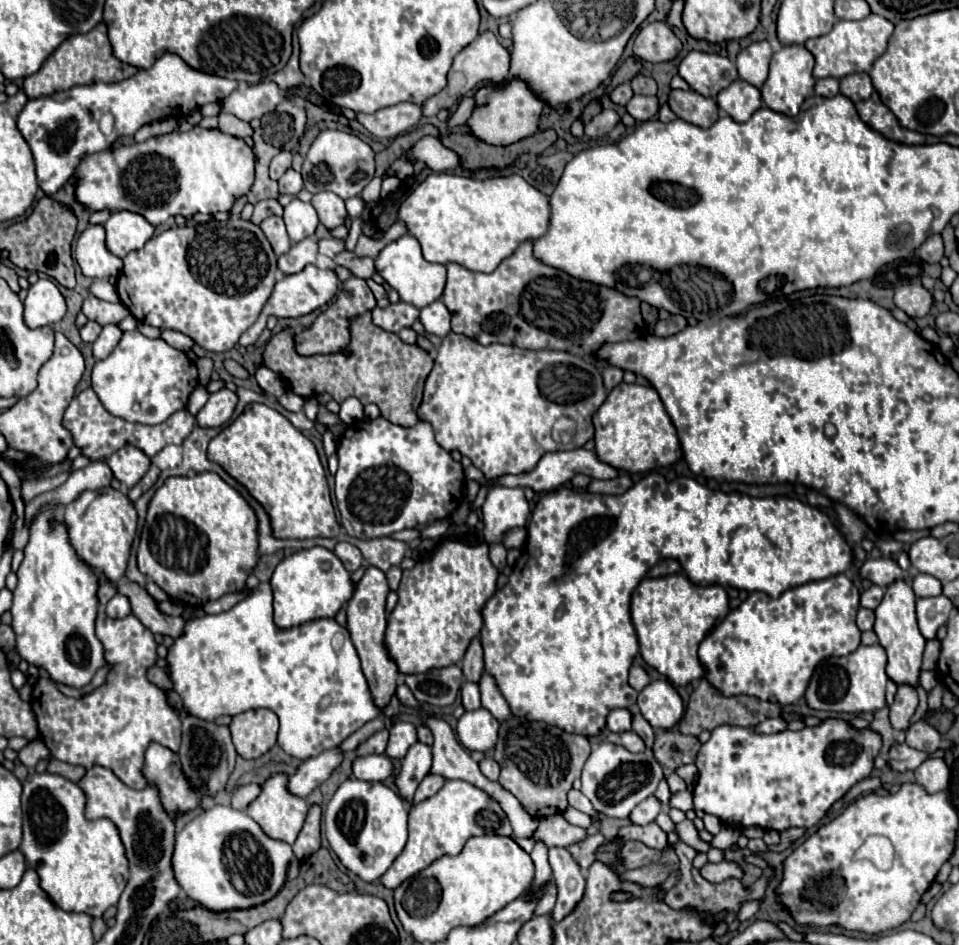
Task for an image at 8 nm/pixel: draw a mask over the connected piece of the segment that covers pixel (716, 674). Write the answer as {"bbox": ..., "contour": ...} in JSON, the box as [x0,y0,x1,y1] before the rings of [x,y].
{"bbox":[698,575,860,707],"contour":[[[846,575],[798,585],[784,591],[778,599],[772,599],[762,591],[754,591],[700,643],[698,657],[706,671],[704,679],[712,681],[712,685],[716,685],[716,689],[720,689],[726,697],[744,693],[782,707],[794,705],[804,699],[804,689],[808,689],[808,681],[820,661],[842,657],[858,649],[860,629],[856,629],[856,609],[860,609],[860,591]]]}

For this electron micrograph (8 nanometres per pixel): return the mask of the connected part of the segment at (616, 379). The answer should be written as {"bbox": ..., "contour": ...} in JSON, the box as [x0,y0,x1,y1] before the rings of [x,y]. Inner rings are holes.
{"bbox":[602,365,622,391],"contour":[[[608,365],[608,367],[602,371],[602,377],[604,377],[606,389],[612,391],[618,383],[622,383],[622,369],[620,369],[620,367],[614,367],[614,365]]]}

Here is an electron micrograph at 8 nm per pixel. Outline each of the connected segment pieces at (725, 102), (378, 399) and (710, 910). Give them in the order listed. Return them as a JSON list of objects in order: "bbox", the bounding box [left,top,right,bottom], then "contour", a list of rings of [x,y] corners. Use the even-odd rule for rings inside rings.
[{"bbox":[716,79,762,123],"contour":[[[742,79],[734,81],[730,87],[720,91],[716,101],[718,107],[724,109],[738,123],[748,121],[748,117],[752,117],[752,113],[756,113],[762,107],[760,91]]]},{"bbox":[262,311,434,427],"contour":[[[368,311],[368,313],[362,313],[360,317],[354,317],[350,321],[350,343],[348,343],[346,349],[336,351],[336,353],[328,353],[328,355],[304,357],[296,351],[296,333],[294,333],[294,329],[284,327],[280,333],[276,333],[266,343],[266,347],[262,351],[262,365],[272,369],[280,377],[284,377],[290,385],[290,391],[298,393],[300,397],[312,397],[312,393],[316,393],[316,395],[330,393],[338,403],[342,403],[348,397],[356,397],[356,399],[362,401],[362,405],[366,405],[366,403],[378,405],[380,411],[382,411],[382,417],[386,417],[388,421],[410,427],[410,425],[416,425],[416,421],[418,421],[416,405],[420,405],[420,401],[422,401],[424,381],[426,381],[434,361],[418,345],[408,345],[396,333],[388,333],[388,331],[380,329],[378,325],[372,325],[372,313]]]},{"bbox":[664,833,770,915],"contour":[[[674,833],[668,835],[668,843],[670,843],[670,847],[676,849],[678,859],[680,859],[680,869],[682,869],[682,883],[676,883],[674,889],[670,889],[670,891],[666,893],[666,901],[664,901],[664,903],[666,903],[668,907],[678,910],[690,905],[690,907],[696,907],[696,909],[698,909],[700,913],[704,913],[704,915],[718,915],[718,913],[724,913],[724,911],[726,911],[726,913],[738,913],[744,903],[762,899],[762,895],[764,895],[764,891],[766,891],[768,877],[770,877],[770,869],[764,869],[764,877],[760,877],[750,889],[746,889],[738,879],[736,879],[736,881],[726,881],[726,883],[710,883],[710,881],[706,881],[706,879],[700,875],[700,871],[692,865],[692,859],[694,859],[694,855],[696,855],[696,851],[694,851],[692,847],[688,847],[686,843],[682,843]]]}]

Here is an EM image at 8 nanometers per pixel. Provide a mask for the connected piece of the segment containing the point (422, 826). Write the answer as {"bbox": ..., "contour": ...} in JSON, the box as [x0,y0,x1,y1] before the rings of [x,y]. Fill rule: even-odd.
{"bbox":[380,779,512,889],"contour":[[[460,779],[446,781],[436,795],[412,805],[408,817],[408,843],[380,881],[386,887],[396,889],[402,881],[426,869],[442,855],[458,855],[464,843],[474,835],[512,835],[512,825],[504,809],[500,809],[500,803],[476,785]]]}

